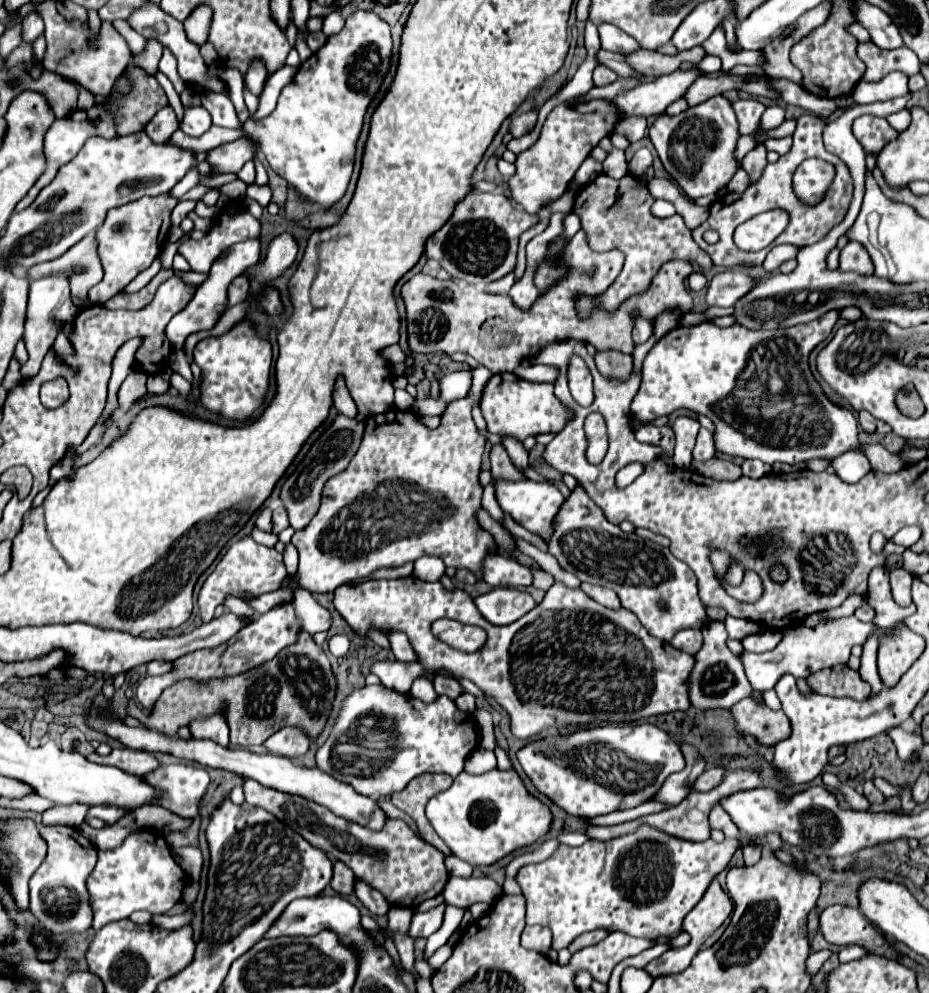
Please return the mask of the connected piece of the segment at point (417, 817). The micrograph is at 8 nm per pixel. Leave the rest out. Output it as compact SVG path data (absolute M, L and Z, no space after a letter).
M418 775L416 779L412 779L412 783L408 783L408 787L404 787L404 791L398 791L396 795L392 795L392 803L398 809L406 811L418 823L422 837L446 855L450 851L444 845L444 841L438 839L436 831L432 831L432 825L428 823L424 807L432 795L448 789L450 785L452 785L452 777L448 775Z

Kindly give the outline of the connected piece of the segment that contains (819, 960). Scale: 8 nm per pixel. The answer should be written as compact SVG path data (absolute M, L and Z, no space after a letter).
M818 951L818 953L810 953L808 963L806 963L808 973L810 973L810 975L814 975L830 955L832 955L832 951Z

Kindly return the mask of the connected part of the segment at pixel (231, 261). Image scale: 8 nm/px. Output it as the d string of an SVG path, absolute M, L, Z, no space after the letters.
M250 239L250 241L234 243L232 247L228 247L228 251L224 251L224 255L220 255L220 259L216 259L216 263L212 263L208 279L196 289L196 295L192 297L192 301L188 303L188 307L184 307L184 311L180 311L180 315L174 315L172 321L166 327L168 341L172 343L174 349L182 349L184 339L190 333L214 327L216 319L226 309L226 289L228 289L228 285L232 283L232 279L236 279L238 275L242 275L250 265L254 265L256 259L260 259L260 241L258 239Z

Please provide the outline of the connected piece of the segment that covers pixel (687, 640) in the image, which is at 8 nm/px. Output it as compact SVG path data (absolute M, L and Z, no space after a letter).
M684 629L684 631L678 631L674 635L674 639L670 641L670 645L674 645L676 649L680 651L686 651L690 655L694 655L698 649L700 649L700 643L702 643L702 633L698 629Z

